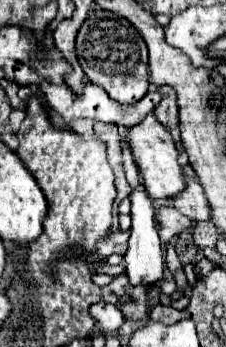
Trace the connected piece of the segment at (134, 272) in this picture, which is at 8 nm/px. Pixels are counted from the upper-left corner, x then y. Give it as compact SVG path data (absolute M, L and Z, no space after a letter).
M144 184L134 188L130 192L130 202L132 202L132 228L130 228L130 240L128 240L128 250L124 254L126 260L126 274L132 284L150 284L158 282L164 274L164 250L158 240L158 228L154 220L154 206L150 196L146 194Z

